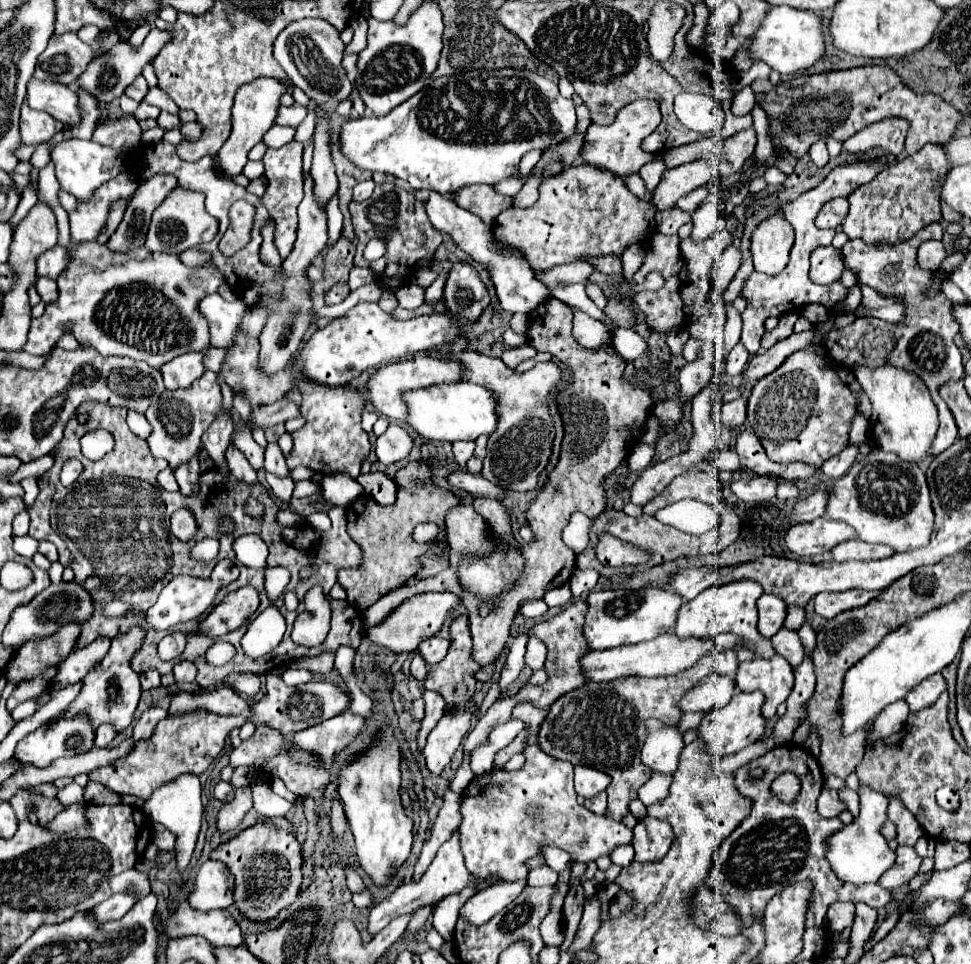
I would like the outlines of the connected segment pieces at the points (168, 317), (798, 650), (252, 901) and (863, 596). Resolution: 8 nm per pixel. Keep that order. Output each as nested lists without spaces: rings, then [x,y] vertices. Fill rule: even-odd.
[[[88,243],[86,247],[70,247],[74,255],[74,263],[70,263],[70,271],[58,277],[58,299],[46,305],[42,317],[32,319],[28,343],[24,351],[30,355],[46,355],[54,349],[58,339],[64,333],[72,333],[78,343],[94,347],[100,355],[120,355],[130,357],[134,361],[144,361],[154,369],[160,369],[170,359],[190,353],[202,351],[210,347],[208,323],[198,315],[198,299],[206,293],[218,291],[222,285],[222,275],[214,269],[190,269],[180,263],[176,255],[166,253],[150,253],[146,247],[138,247],[126,253],[110,251],[106,245]]]
[[[782,627],[770,641],[774,651],[786,657],[792,663],[792,667],[798,665],[798,659],[802,659],[802,641],[798,637],[798,631]]]
[[[254,825],[250,829],[240,831],[230,841],[218,845],[210,859],[222,861],[230,873],[234,875],[234,907],[254,921],[266,921],[276,917],[276,913],[290,905],[302,883],[300,863],[302,863],[302,851],[298,839],[288,831],[278,831],[274,825]],[[252,869],[260,875],[252,875]]]
[[[844,591],[844,593],[820,593],[814,597],[814,611],[824,619],[848,611],[852,607],[862,607],[870,599],[878,597],[880,591]]]

